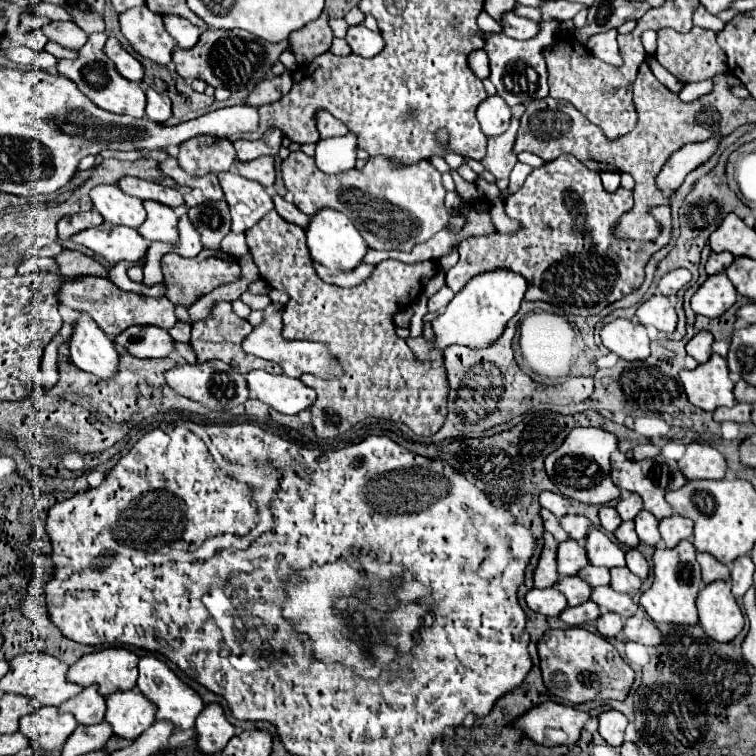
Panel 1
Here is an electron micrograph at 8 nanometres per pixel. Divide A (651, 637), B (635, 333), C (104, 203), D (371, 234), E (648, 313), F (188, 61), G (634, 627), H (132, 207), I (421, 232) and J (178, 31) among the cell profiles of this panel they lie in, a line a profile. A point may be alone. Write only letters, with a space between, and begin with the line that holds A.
A G
B
C H
D I
E
F
J

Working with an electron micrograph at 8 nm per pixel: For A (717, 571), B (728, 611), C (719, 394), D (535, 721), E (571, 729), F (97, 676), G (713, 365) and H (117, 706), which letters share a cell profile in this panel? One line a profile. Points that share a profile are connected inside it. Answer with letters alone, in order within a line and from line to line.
A
B
C G
D E
F
H

